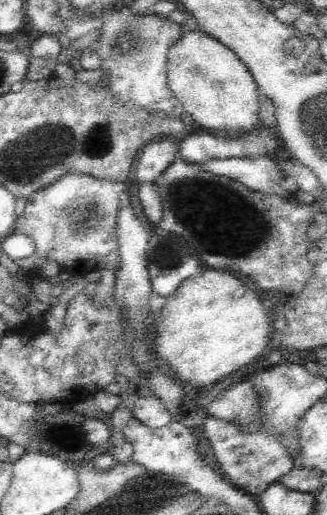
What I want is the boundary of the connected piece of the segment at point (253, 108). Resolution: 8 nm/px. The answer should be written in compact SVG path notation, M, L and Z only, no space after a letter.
M186 32L168 51L167 84L182 104L186 117L194 117L204 129L226 136L250 132L260 126L258 89L248 66L212 35Z

